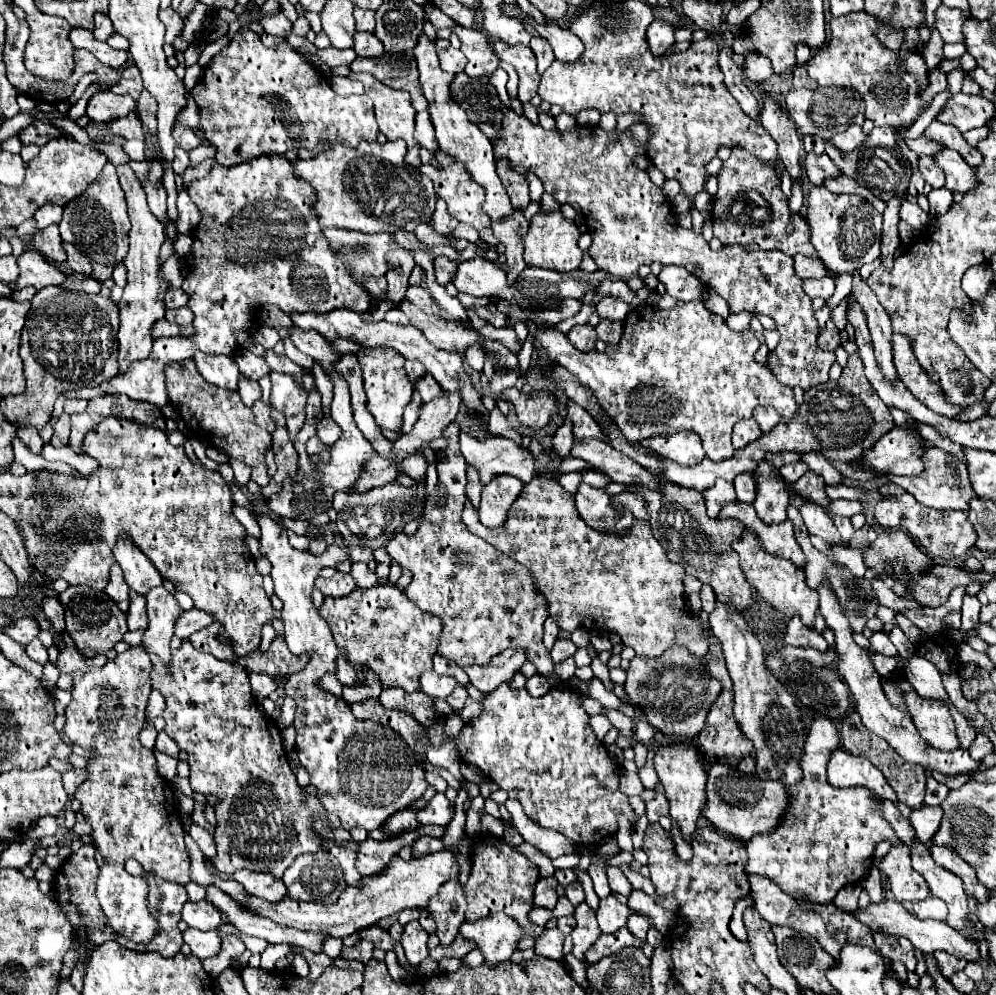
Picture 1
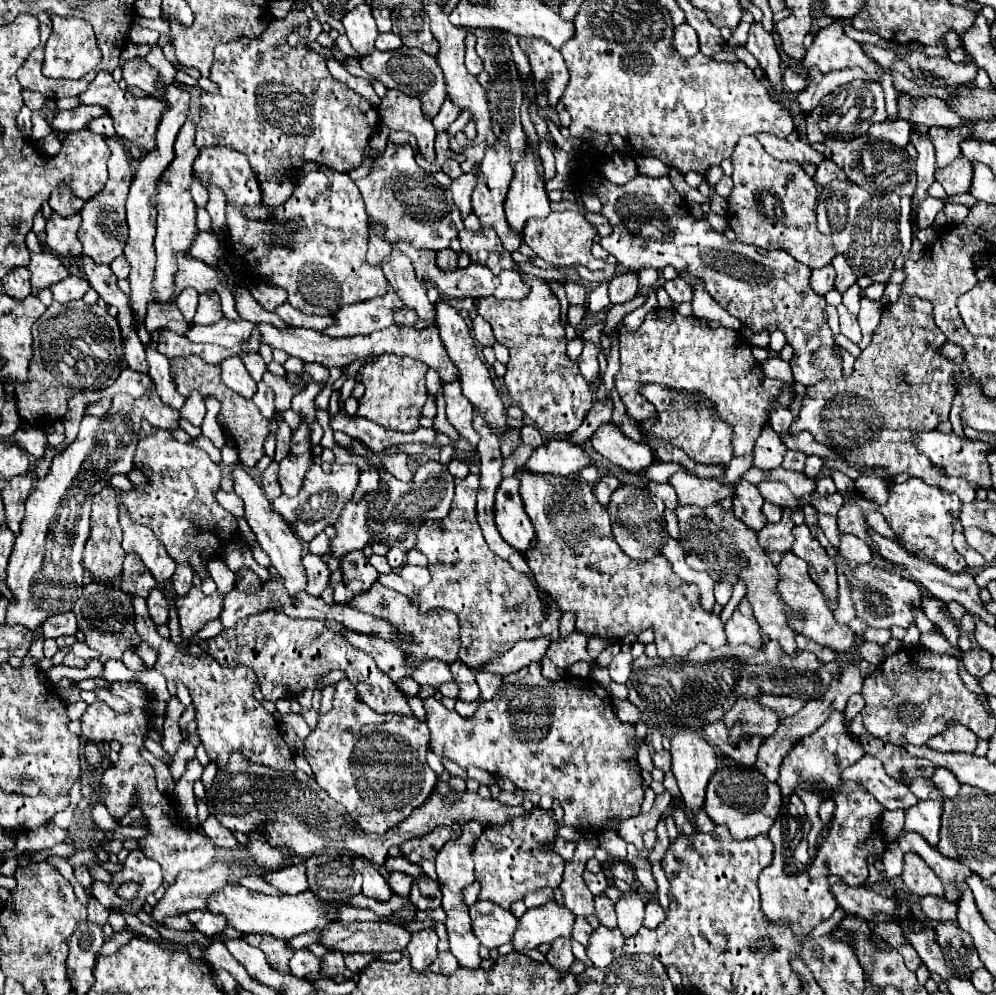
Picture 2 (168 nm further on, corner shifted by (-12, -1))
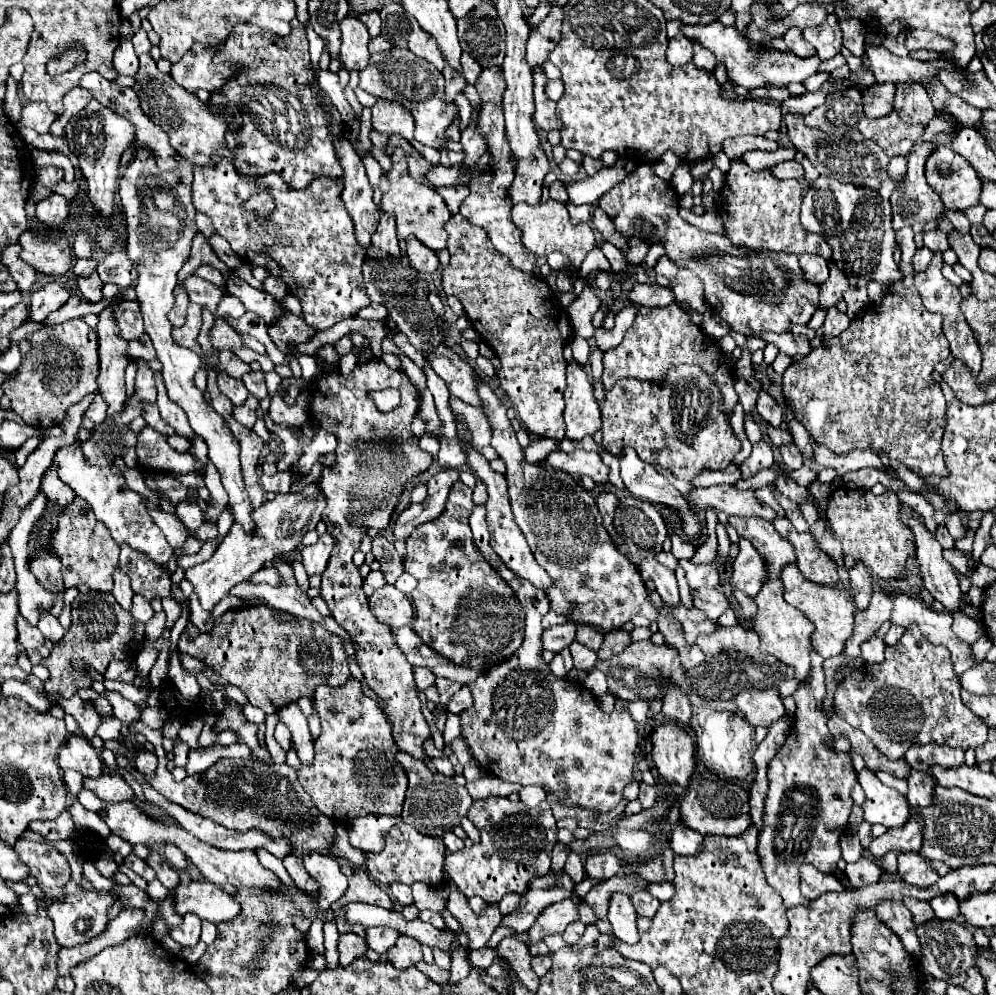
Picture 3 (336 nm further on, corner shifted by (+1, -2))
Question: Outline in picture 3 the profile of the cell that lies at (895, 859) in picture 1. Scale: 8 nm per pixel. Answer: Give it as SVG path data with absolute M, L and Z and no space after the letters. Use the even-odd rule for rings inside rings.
M899 853L897 873L903 881L919 887L929 887L939 879L937 871L927 863L921 853Z

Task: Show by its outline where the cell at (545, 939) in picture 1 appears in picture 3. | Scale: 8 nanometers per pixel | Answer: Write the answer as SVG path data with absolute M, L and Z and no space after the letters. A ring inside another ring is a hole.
M535 955L531 961L531 967L537 973L537 977L541 979L551 969L551 957L549 955Z

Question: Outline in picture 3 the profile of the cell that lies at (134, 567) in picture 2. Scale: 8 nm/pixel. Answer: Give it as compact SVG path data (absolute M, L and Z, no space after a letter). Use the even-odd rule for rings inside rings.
M127 543L121 545L119 567L131 577L131 587L135 593L143 595L147 601L165 599L171 595L171 573L165 565L155 565L141 551L133 551Z

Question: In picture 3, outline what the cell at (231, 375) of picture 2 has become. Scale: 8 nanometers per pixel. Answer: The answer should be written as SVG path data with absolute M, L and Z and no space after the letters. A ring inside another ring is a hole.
M219 375L217 377L217 385L219 391L237 407L241 403L245 403L245 399L249 397L249 391L245 391L245 385L241 379L233 379L229 375Z

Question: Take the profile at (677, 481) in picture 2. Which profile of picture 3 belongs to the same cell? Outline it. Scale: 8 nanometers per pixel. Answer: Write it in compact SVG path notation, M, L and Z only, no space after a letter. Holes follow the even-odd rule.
M713 485L713 487L699 487L693 489L689 501L699 509L715 507L727 515L741 515L741 517L761 517L765 521L773 521L777 513L755 497L753 489L737 489L735 485Z

